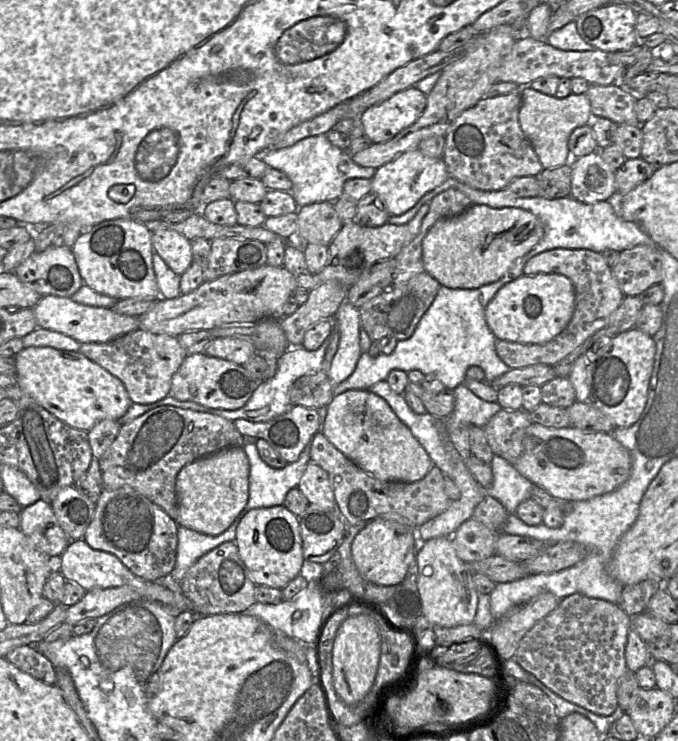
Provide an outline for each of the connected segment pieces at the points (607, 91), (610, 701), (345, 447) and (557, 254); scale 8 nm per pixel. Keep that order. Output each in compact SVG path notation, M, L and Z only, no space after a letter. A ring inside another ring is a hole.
M589 85L586 94L594 117L607 118L618 125L641 126L635 112L636 99L625 85Z
M580 594L559 601L557 608L537 622L520 640L515 661L563 699L601 715L610 716L618 707L617 683L626 672L625 649L631 618L618 604Z
M351 389L333 396L326 409L321 432L360 469L382 482L413 483L433 466L426 450L389 404L368 389Z
M556 248L544 251L531 258L523 269L523 275L537 274L562 274L571 280L575 288L574 313L567 327L545 344L521 344L497 340L496 352L510 369L524 368L535 364L553 366L560 362L597 331L607 327L611 316L625 298L612 268L601 253L592 250Z

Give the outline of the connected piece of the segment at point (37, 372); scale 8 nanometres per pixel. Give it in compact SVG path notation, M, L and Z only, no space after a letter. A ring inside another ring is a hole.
M27 347L14 358L14 382L39 405L73 428L88 432L102 420L118 420L132 404L124 384L79 351Z

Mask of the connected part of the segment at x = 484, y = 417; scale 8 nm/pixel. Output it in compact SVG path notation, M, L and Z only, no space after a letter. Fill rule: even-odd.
M464 385L453 390L455 408L449 419L452 421L483 428L502 408L497 402L486 402L477 397Z

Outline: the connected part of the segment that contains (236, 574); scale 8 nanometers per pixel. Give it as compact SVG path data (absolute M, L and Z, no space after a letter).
M224 542L201 556L186 572L181 590L197 616L242 613L256 603L256 585L239 557L235 542Z

